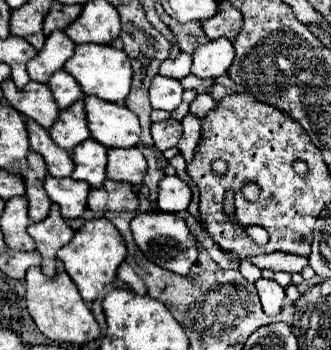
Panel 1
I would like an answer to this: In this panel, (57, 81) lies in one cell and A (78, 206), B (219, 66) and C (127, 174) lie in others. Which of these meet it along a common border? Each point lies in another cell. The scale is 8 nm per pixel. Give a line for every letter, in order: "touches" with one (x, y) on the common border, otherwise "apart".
A: apart
B: apart
C: apart

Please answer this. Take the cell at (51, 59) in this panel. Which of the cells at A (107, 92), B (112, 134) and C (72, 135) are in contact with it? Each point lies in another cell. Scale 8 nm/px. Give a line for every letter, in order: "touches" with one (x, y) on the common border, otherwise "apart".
A: touches (68, 59)
B: apart
C: apart

